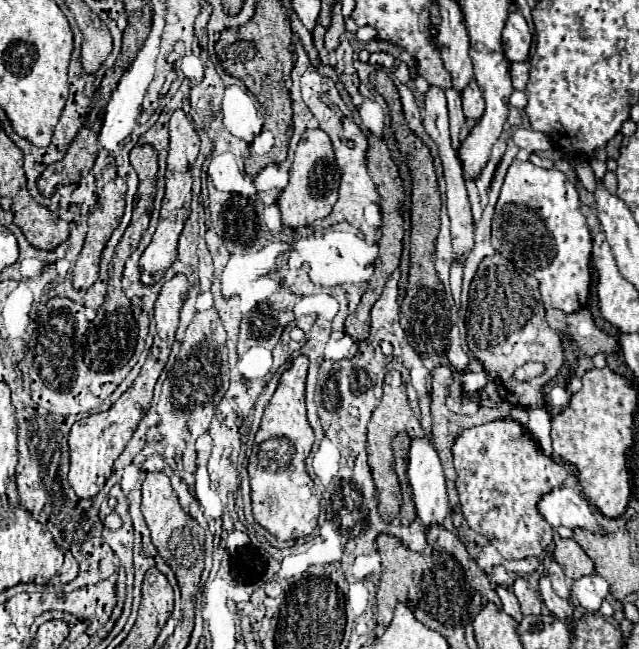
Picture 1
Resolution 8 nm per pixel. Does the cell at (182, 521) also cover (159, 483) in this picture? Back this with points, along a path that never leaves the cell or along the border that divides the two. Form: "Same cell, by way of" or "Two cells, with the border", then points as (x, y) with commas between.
Same cell, by way of (162, 505)

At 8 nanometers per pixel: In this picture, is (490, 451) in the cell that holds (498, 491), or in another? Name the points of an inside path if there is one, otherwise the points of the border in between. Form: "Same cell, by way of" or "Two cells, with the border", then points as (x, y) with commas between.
Same cell, by way of (497, 471)

